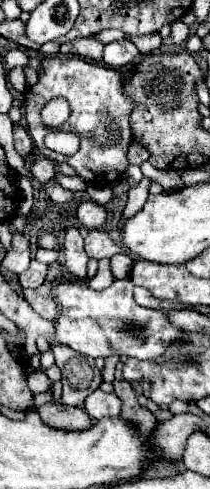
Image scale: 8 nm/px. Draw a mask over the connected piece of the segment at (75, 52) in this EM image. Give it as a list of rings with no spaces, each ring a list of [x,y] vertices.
[[[79,38],[75,42],[63,44],[61,46],[61,54],[65,56],[81,56],[81,58],[93,58],[95,62],[99,62],[103,58],[103,42],[99,42],[97,38]]]

